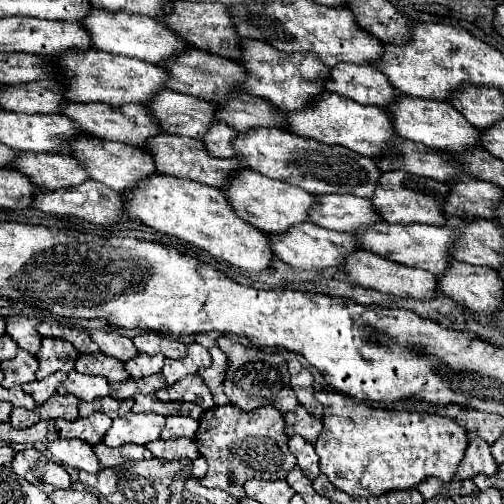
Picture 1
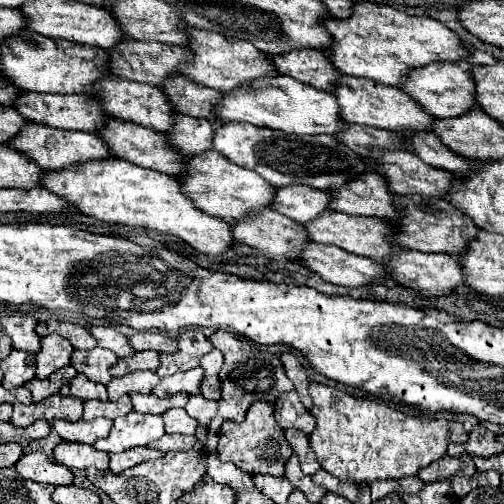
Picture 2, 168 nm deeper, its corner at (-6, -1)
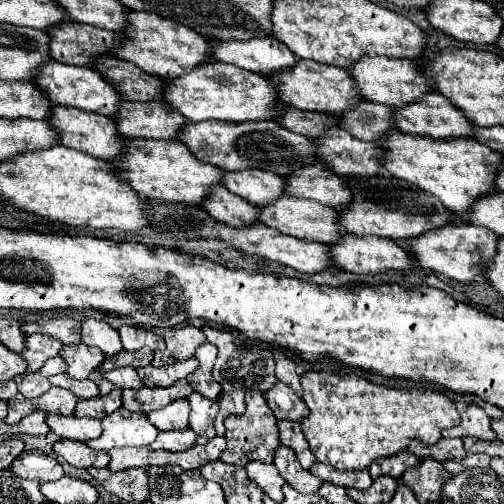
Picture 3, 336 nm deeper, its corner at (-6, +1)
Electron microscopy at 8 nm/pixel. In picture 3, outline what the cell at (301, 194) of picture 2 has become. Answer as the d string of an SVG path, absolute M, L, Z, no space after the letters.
M239 170L239 172L227 172L225 188L255 206L263 206L283 196L285 178L265 170Z

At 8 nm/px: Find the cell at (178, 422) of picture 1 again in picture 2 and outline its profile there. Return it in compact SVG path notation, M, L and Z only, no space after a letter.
M171 408L163 414L167 434L195 434L199 422L191 418L185 408Z

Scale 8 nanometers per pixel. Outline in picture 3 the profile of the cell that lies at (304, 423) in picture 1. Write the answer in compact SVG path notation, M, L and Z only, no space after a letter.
M277 382L271 390L267 390L265 400L277 420L299 422L301 418L307 418L307 414L309 414L305 402L289 386L283 386L281 382Z

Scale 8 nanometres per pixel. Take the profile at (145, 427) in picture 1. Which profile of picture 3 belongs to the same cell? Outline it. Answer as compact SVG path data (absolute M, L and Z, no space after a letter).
M125 408L115 410L107 418L103 418L101 424L103 434L87 442L87 446L103 452L121 446L149 446L159 434L159 430L145 418L143 412L131 412Z

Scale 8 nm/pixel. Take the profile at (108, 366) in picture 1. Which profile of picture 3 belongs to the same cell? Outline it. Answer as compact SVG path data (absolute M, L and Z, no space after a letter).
M85 344L63 346L59 356L67 362L67 374L75 380L85 380L105 360L105 354L99 348L89 348Z

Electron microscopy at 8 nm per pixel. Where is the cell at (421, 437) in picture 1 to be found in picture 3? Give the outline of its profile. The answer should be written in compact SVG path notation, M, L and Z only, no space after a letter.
M305 372L301 374L303 402L309 408L309 416L301 420L301 430L309 442L311 452L323 464L335 466L337 470L363 470L371 462L395 452L407 450L409 440L419 438L423 444L435 444L441 438L443 428L459 424L459 412L453 400L441 392L421 392L417 388L383 388L357 374L333 374L333 372Z

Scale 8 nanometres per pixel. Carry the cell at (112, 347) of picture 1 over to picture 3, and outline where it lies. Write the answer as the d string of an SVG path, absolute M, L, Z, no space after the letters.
M87 318L83 322L83 344L103 350L105 356L113 356L123 350L117 330L111 328L107 322L93 318Z

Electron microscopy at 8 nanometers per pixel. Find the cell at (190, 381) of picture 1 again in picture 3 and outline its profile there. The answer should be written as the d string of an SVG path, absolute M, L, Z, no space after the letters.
M191 356L183 362L175 362L175 364L167 364L167 366L141 366L137 368L139 378L145 382L145 386L171 386L177 380L187 378L189 374L193 374L197 370L199 362Z

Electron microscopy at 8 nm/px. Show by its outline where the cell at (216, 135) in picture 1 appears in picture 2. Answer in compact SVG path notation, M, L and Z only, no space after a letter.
M179 114L175 116L175 126L167 132L167 138L185 156L197 156L201 152L211 150L213 134L215 134L215 128L209 120Z

